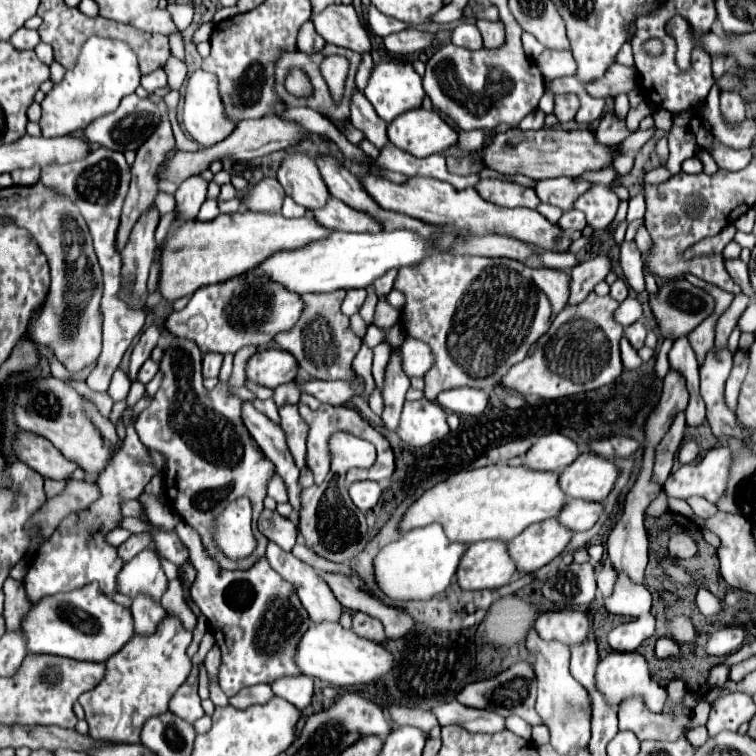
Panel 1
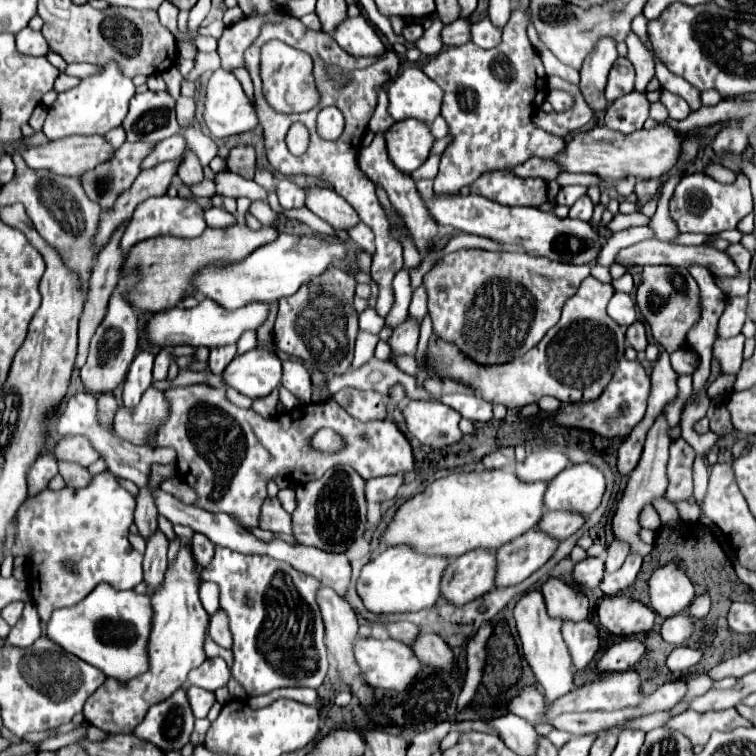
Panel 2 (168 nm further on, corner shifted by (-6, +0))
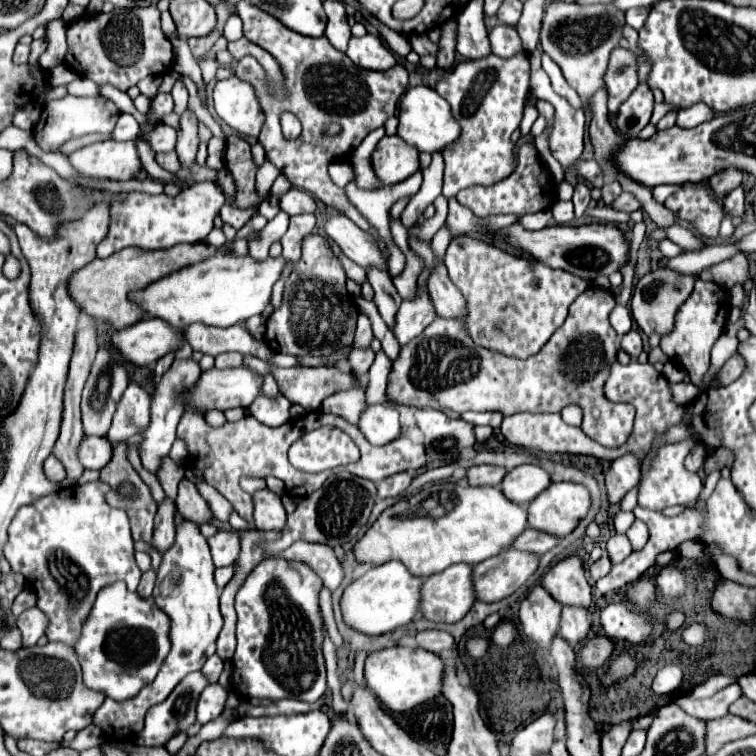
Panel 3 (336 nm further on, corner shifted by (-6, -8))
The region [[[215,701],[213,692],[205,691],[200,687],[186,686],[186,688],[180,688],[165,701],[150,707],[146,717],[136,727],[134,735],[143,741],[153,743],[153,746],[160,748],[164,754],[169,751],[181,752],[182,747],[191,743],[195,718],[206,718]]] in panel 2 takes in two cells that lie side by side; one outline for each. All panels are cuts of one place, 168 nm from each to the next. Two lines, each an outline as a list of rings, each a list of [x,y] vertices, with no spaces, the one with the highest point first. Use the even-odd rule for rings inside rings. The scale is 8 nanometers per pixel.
[[[186,686],[186,690],[194,717],[206,718],[216,701],[214,693],[195,686]]]
[[[180,688],[165,701],[150,707],[134,735],[153,743],[164,754],[169,751],[181,752],[182,747],[191,743],[194,725],[195,717],[187,698],[187,690]]]

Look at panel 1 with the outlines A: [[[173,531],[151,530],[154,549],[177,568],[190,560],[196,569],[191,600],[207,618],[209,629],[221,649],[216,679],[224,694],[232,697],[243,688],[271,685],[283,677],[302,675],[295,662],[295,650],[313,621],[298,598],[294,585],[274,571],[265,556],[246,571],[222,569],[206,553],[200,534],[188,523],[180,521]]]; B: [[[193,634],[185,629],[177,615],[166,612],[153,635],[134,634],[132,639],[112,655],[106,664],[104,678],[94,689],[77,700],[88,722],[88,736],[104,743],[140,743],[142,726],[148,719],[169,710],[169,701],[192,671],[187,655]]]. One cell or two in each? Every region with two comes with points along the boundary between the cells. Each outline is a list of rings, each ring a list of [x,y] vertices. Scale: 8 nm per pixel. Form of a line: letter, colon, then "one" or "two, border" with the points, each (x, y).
A: two, border (174, 531), (185, 546), (189, 559)
B: one

